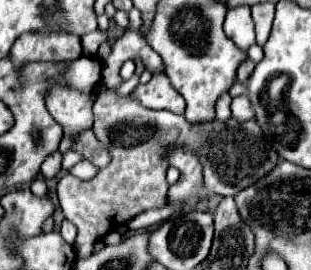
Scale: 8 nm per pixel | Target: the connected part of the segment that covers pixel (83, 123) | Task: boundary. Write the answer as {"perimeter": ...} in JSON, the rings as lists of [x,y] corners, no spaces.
{"perimeter":[[[57,87],[55,91],[49,91],[47,95],[47,109],[53,115],[53,119],[65,129],[63,141],[59,145],[61,153],[67,153],[73,149],[77,135],[81,131],[91,129],[93,125],[93,113],[91,113],[93,99],[81,95],[79,91]]]}

